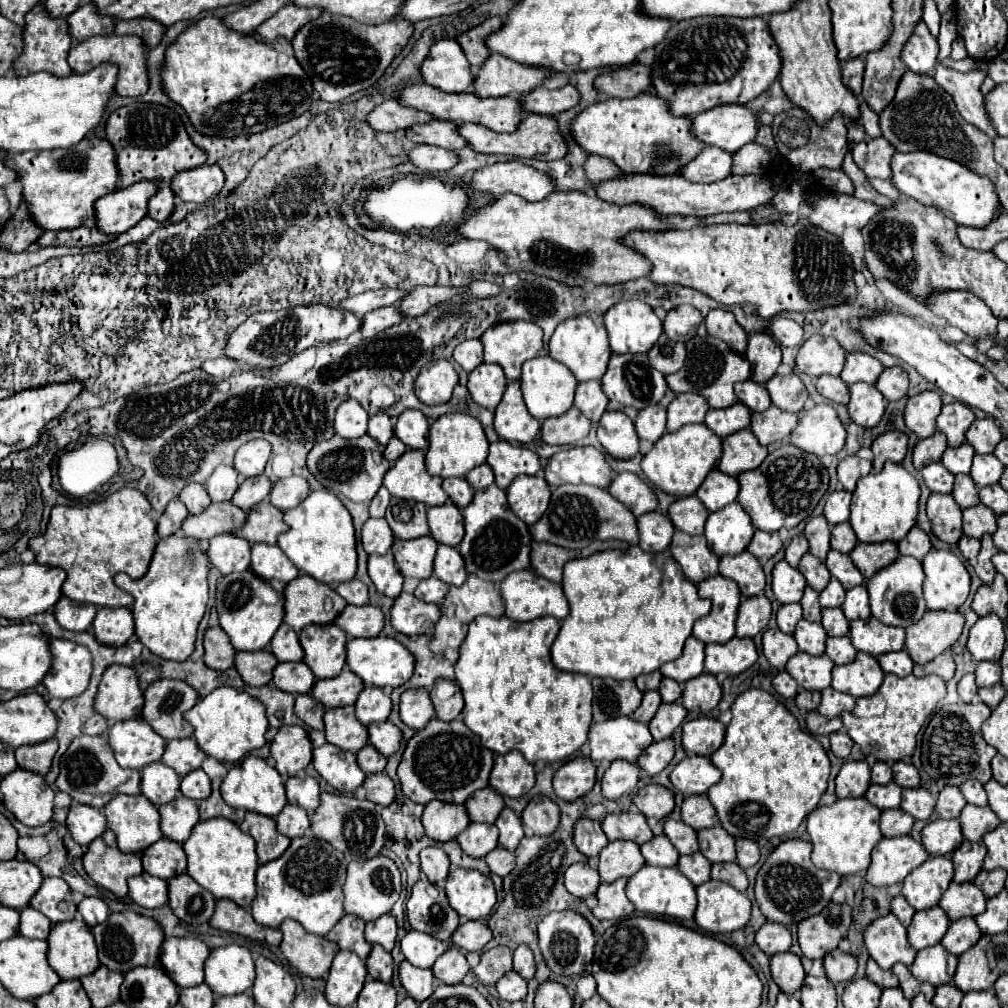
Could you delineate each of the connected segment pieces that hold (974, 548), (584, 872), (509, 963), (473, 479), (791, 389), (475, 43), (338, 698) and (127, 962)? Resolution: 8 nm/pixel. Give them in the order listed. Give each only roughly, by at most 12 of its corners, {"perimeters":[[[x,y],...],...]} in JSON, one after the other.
{"perimeters":[[[961,536],[959,550],[973,562],[981,542],[971,536]],[[587,862],[565,872],[565,888],[581,900],[595,896],[599,872]],[[495,946],[481,954],[473,972],[495,984],[513,968],[511,948]],[[489,464],[473,468],[465,478],[475,490],[495,482]],[[775,374],[765,388],[777,408],[799,412],[807,400],[803,380]],[[487,18],[479,26],[459,34],[471,68],[487,60],[485,38],[499,30],[501,18]],[[345,666],[317,680],[311,696],[325,708],[355,704],[363,680]],[[135,912],[91,928],[103,966],[159,962],[163,930]]]}

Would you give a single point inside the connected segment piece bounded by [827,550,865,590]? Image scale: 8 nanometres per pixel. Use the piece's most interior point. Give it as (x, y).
(839, 564)

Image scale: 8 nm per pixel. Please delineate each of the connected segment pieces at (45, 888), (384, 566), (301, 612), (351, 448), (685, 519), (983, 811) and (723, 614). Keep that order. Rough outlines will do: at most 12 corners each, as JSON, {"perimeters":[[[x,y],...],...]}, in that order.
{"perimeters":[[[45,878],[31,906],[53,924],[73,920],[77,904],[61,878]],[[393,554],[369,556],[369,578],[377,590],[397,598],[403,576]],[[299,574],[287,584],[285,622],[295,632],[333,622],[347,602]],[[333,436],[307,456],[333,494],[369,504],[391,464],[371,436]],[[697,496],[679,498],[669,518],[685,534],[703,534],[709,512]],[[989,806],[963,808],[963,836],[981,842],[1001,820]],[[725,576],[699,582],[699,596],[713,600],[695,622],[705,644],[735,636],[737,584]]]}

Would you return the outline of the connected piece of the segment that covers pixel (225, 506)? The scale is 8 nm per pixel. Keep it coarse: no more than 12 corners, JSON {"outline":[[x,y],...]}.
{"outline":[[213,502],[187,516],[181,530],[213,538],[243,528],[247,512],[233,502]]}

